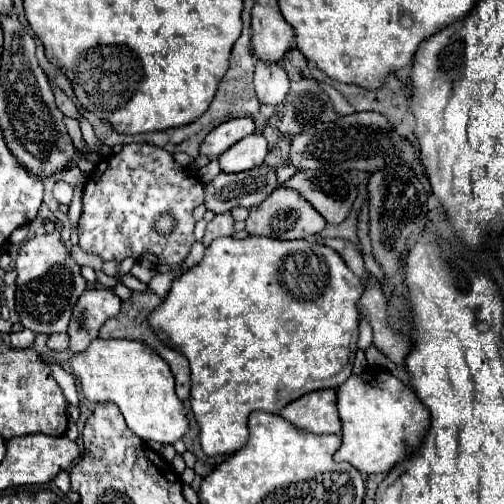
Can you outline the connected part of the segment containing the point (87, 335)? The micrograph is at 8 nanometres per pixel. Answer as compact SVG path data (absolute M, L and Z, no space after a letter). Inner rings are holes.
M88 289L72 313L68 327L70 351L84 351L96 337L102 323L120 311L120 297L112 289Z

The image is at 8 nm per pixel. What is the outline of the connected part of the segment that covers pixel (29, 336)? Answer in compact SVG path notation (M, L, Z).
M22 329L18 333L10 333L10 341L12 341L12 347L16 349L28 349L34 345L36 333L32 333L30 329Z

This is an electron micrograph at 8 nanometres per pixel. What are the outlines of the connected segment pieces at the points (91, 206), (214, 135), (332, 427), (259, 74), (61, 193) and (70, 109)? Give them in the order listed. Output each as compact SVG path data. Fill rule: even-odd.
M128 143L118 155L102 163L102 173L98 163L88 177L82 195L78 245L104 261L134 257L154 265L182 263L194 245L196 221L192 211L202 205L202 201L202 181L188 175L184 167L176 167L174 157L166 149L148 143ZM160 215L170 215L176 221L172 233L158 233L154 229Z
M230 119L218 127L214 127L200 145L200 155L206 157L220 157L228 151L234 143L244 139L246 135L254 133L256 125L252 119Z
M224 237L224 239L216 239L206 249L204 259L198 265L186 269L172 283L168 295L164 297L162 305L158 305L152 311L152 317L148 319L148 323L154 327L154 331L160 337L160 341L164 341L168 347L184 353L184 357L190 363L190 369L192 369L190 405L192 405L192 411L194 411L194 419L196 419L196 423L200 427L202 451L208 457L230 455L230 453L242 449L242 445L246 443L244 441L244 433L246 433L248 415L252 411L258 411L258 409L260 411L268 411L268 413L278 413L284 407L284 411L282 411L284 419L290 421L292 425L296 425L298 429L310 431L314 435L326 435L326 433L340 435L340 419L338 419L338 413L336 413L336 391L330 389L330 387L342 385L350 377L350 373L352 373L352 361L354 361L356 341L358 341L358 319L360 319L360 313L356 309L356 301L360 299L362 291L364 291L362 281L346 267L344 259L336 251L332 251L330 247L318 245L318 243L308 243L306 239L278 241L278 239L268 239L268 237L246 237L246 239Z
M256 63L254 85L256 85L256 97L262 105L282 103L290 89L290 81L288 81L282 65Z
M58 181L56 185L54 185L54 197L60 201L60 203L70 203L72 201L72 193L74 193L74 189L70 187L70 185L66 185L66 183L62 183L62 181Z
M54 87L54 95L56 95L56 105L60 107L60 111L62 111L66 117L72 117L72 119L80 121L80 111L78 111L78 107L76 107L58 87Z

